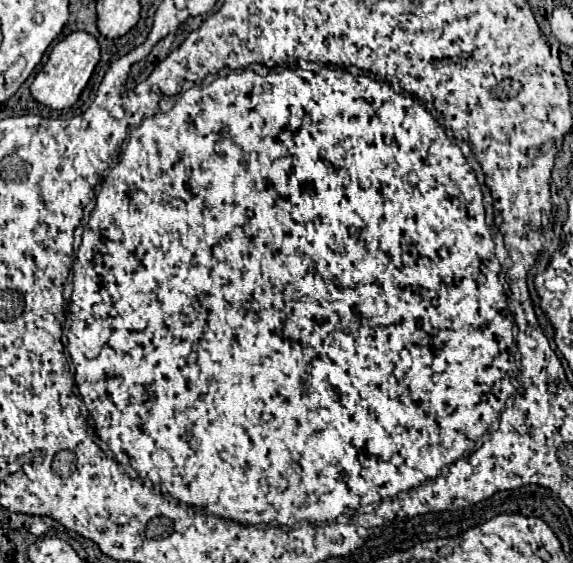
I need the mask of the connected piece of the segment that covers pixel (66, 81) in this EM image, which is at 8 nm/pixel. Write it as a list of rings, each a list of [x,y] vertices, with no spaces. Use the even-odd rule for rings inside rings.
[[[88,32],[68,34],[66,38],[62,38],[52,48],[48,62],[36,74],[36,78],[34,78],[32,86],[30,86],[34,100],[48,106],[48,108],[52,108],[52,110],[70,108],[78,100],[82,90],[86,88],[98,60],[100,60],[100,42],[96,40],[96,36],[92,36]]]

